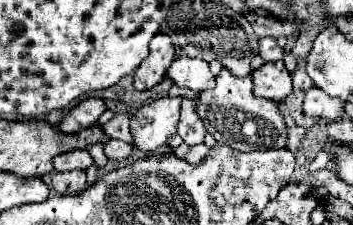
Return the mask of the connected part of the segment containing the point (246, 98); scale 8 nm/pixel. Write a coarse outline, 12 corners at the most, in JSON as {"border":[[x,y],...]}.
{"border":[[222,68],[196,112],[234,150],[286,148],[276,106]]}

